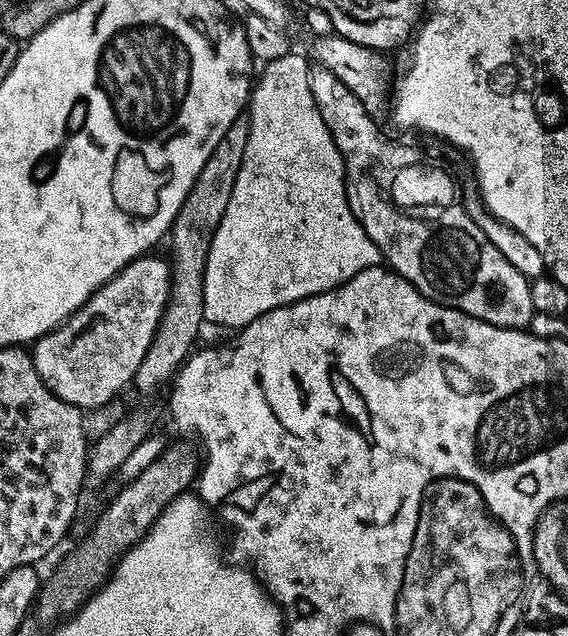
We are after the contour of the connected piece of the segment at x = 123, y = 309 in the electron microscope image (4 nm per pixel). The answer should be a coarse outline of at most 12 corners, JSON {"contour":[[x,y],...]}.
{"contour":[[141,255],[34,343],[45,386],[89,412],[134,381],[171,292]]}

